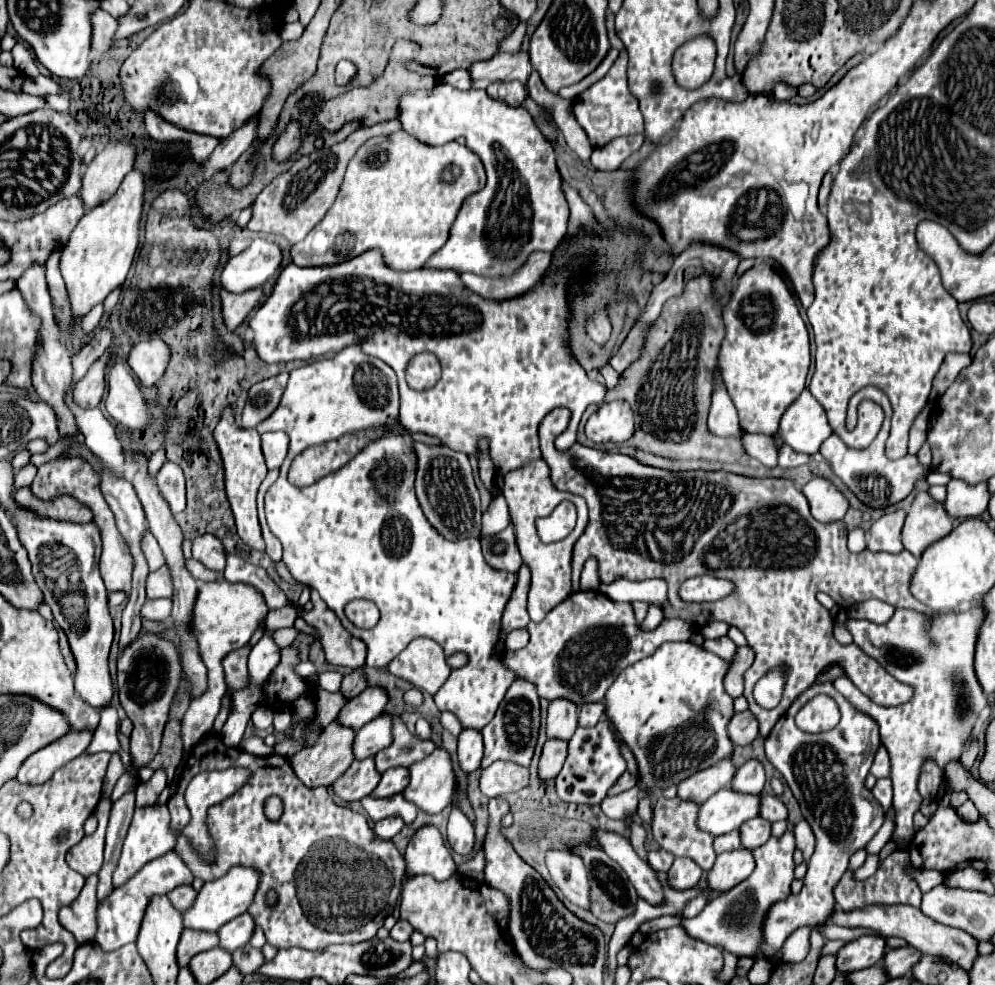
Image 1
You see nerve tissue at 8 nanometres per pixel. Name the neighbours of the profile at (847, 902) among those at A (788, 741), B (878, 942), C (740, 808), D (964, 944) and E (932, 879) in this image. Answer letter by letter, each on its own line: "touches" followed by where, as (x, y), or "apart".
A: touches (834, 887)
B: apart
C: apart
D: touches (877, 905)
E: touches (915, 881)

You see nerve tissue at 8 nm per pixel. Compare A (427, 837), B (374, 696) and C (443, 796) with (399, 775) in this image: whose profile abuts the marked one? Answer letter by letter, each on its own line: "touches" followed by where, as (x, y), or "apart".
A: apart
B: apart
C: touches (408, 780)

